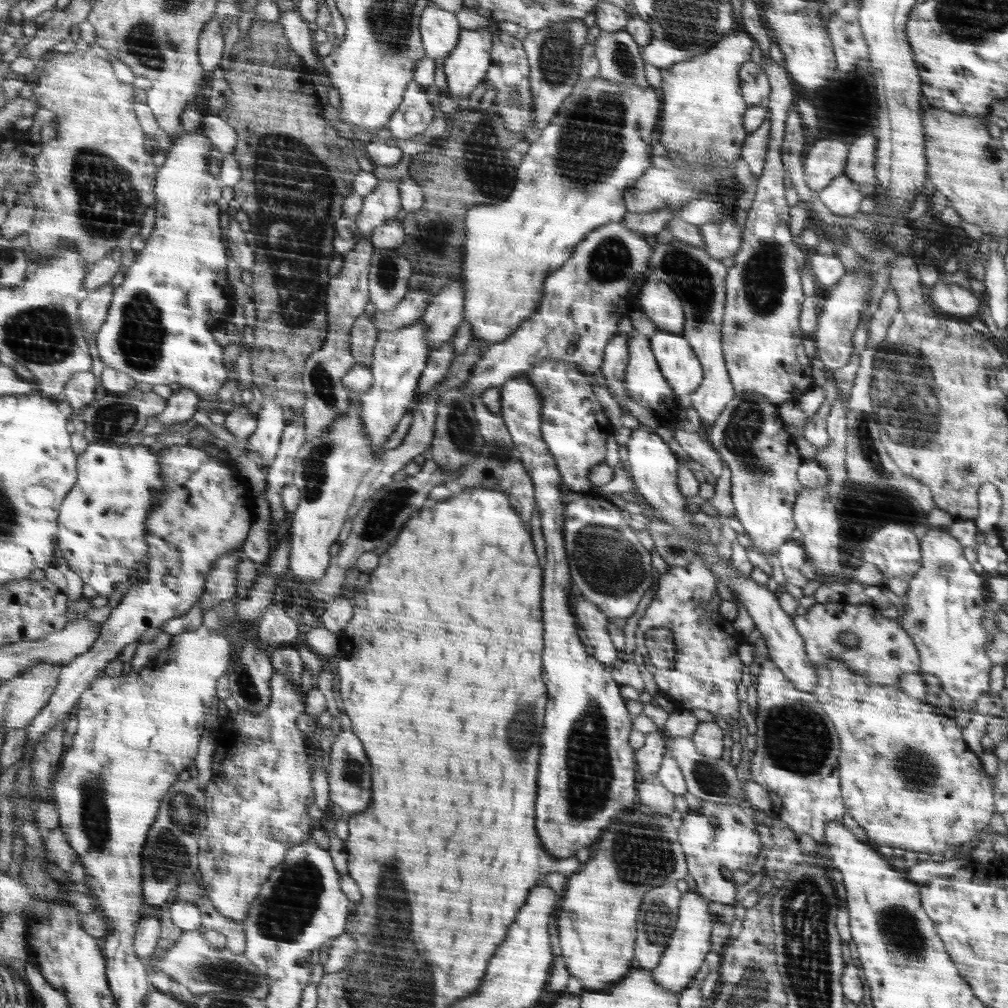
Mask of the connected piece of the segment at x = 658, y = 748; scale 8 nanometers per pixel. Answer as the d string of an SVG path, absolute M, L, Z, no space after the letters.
M662 731L650 732L645 736L644 744L636 749L641 778L657 774L666 752L666 736Z

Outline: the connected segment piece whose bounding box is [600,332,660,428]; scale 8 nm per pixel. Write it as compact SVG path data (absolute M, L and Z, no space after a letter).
M618 332L616 338L612 339L606 346L604 352L603 368L600 370L606 379L607 390L621 408L625 406L628 414L638 418L641 424L648 427L658 427L660 422L655 418L652 411L638 406L624 388L624 375L630 359L628 352L628 333Z

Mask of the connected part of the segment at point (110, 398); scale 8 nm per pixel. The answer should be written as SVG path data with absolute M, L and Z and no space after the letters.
M134 389L128 394L108 392L102 399L96 399L81 412L81 418L85 421L85 434L91 443L112 443L124 445L134 436L140 434L150 416L159 416L169 406L169 399L163 398L156 392L142 392Z

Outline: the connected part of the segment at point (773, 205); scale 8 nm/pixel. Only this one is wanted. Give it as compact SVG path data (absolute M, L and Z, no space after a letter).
M763 56L759 66L772 88L765 102L771 119L770 138L758 190L744 222L743 244L734 256L734 265L728 267L722 348L735 394L758 393L779 406L786 401L797 401L814 382L810 376L810 358L804 354L798 326L804 302L800 270L808 256L794 242L788 228L790 216L788 202L784 198L786 170L780 157L785 123L794 102L791 78L785 68L772 58Z

